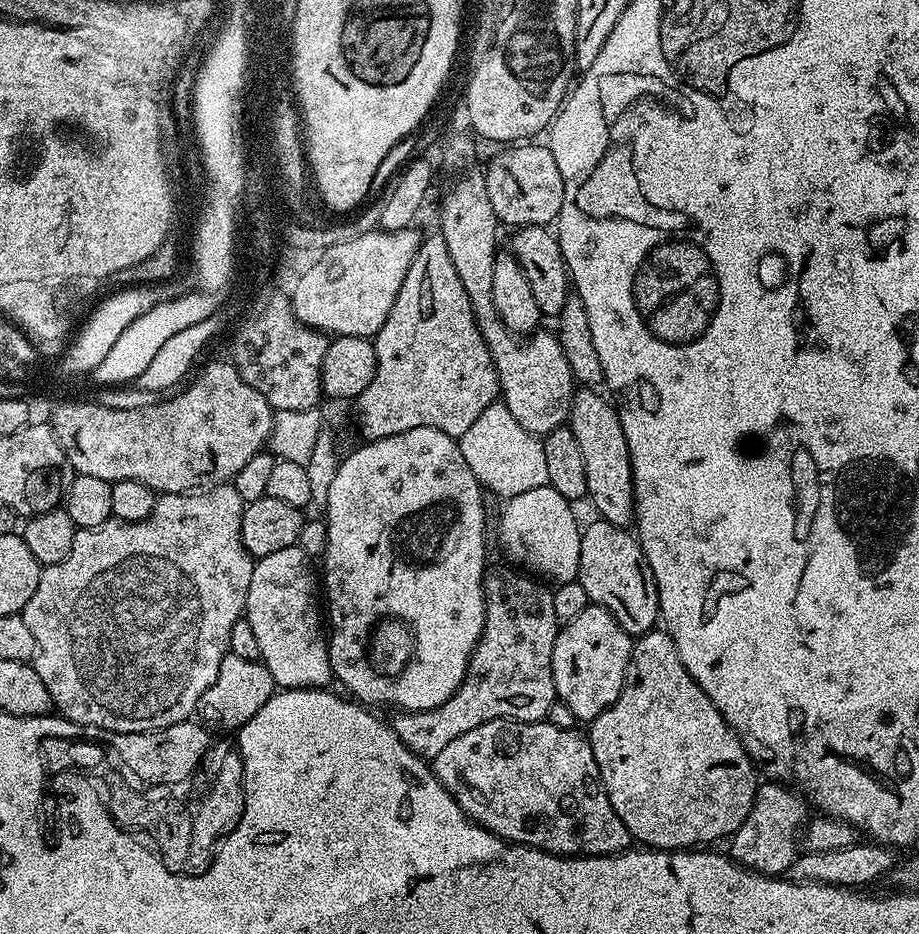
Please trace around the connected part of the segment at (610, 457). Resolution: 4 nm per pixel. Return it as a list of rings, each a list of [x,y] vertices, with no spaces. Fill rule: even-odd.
[[[584,386],[573,395],[572,412],[566,421],[572,429],[578,446],[582,449],[582,466],[586,466],[587,499],[596,507],[595,515],[619,528],[628,528],[636,518],[634,486],[632,485],[632,463],[630,450],[626,446],[626,434],[622,430],[620,413],[613,401],[599,396],[599,391]]]

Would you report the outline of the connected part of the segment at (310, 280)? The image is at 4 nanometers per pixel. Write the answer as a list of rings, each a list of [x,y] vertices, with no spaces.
[[[415,227],[403,228],[402,230],[394,230],[393,232],[386,232],[383,230],[369,230],[361,237],[355,234],[349,235],[341,244],[335,244],[332,247],[321,251],[316,257],[317,260],[309,263],[306,267],[302,278],[299,278],[290,292],[290,299],[292,301],[292,309],[294,314],[306,326],[316,328],[319,332],[331,334],[333,337],[337,336],[362,336],[365,338],[375,337],[377,330],[382,326],[382,322],[386,322],[386,318],[390,314],[390,310],[394,306],[394,298],[398,298],[398,290],[402,290],[402,282],[406,282],[406,270],[410,270],[410,262],[414,262],[414,258],[420,249],[420,241],[422,239],[421,233],[416,233]]]

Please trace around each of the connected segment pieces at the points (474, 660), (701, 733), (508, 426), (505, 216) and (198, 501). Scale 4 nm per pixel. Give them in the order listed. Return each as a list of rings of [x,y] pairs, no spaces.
[[[514,570],[516,572],[492,572],[489,571],[484,577],[484,632],[480,635],[480,640],[476,644],[472,656],[468,660],[468,673],[464,675],[464,680],[458,686],[458,690],[446,702],[442,702],[442,706],[438,706],[434,710],[426,710],[425,712],[401,712],[395,713],[396,717],[390,720],[394,734],[398,736],[416,756],[420,756],[423,760],[429,762],[435,760],[438,754],[442,754],[443,748],[450,742],[454,742],[454,738],[462,738],[462,734],[466,734],[466,730],[474,730],[474,726],[482,726],[491,720],[526,720],[529,722],[540,722],[545,719],[550,710],[550,706],[558,699],[556,695],[556,687],[554,686],[554,674],[552,673],[552,655],[554,654],[554,642],[558,631],[558,621],[554,614],[554,598],[549,589],[544,589],[545,585],[539,579],[533,578],[531,575],[525,574],[523,571]]]
[[[653,630],[635,637],[620,697],[587,728],[606,794],[633,841],[653,850],[692,850],[731,837],[746,822],[758,787],[754,761],[702,686],[690,678],[668,632]]]
[[[503,402],[486,406],[486,410],[478,414],[470,430],[458,437],[458,443],[462,458],[466,458],[466,466],[470,466],[481,489],[488,491],[489,488],[494,495],[504,496],[505,501],[548,483],[543,439],[533,432],[527,432]]]
[[[520,142],[505,147],[508,149],[498,153],[488,168],[483,169],[486,195],[501,225],[512,224],[513,229],[548,226],[560,215],[564,193],[562,174],[558,174],[558,162],[554,162],[552,151],[543,143],[536,143],[540,142]]]
[[[232,482],[213,484],[203,490],[190,492],[165,492],[157,495],[150,518],[142,518],[142,522],[122,522],[113,518],[102,522],[102,526],[77,528],[74,546],[70,546],[70,554],[66,554],[61,564],[45,564],[41,567],[38,590],[34,590],[30,602],[26,602],[22,615],[30,634],[34,634],[34,667],[38,678],[42,678],[46,690],[50,690],[55,711],[65,721],[72,723],[73,720],[88,728],[101,728],[105,734],[161,732],[163,728],[185,723],[191,717],[188,715],[197,711],[202,694],[206,694],[210,682],[218,678],[218,666],[222,666],[222,658],[229,653],[230,630],[234,630],[234,622],[242,619],[248,606],[254,558],[246,546],[242,546],[244,507],[244,499]]]

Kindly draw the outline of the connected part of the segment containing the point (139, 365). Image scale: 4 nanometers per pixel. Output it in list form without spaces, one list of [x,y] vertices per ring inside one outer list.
[[[212,290],[201,291],[192,292],[186,296],[184,294],[175,295],[177,304],[171,304],[168,301],[165,308],[161,308],[160,305],[154,306],[150,310],[146,310],[146,314],[142,314],[142,318],[134,318],[134,322],[130,322],[129,328],[120,334],[120,338],[115,342],[112,350],[109,350],[104,360],[93,370],[92,379],[95,380],[95,385],[122,386],[135,382],[142,374],[142,370],[146,370],[146,366],[150,366],[154,354],[158,354],[158,349],[170,337],[190,326],[195,326],[197,322],[206,322],[206,318],[217,315],[216,307],[220,304],[219,298],[215,296],[217,293]]]

